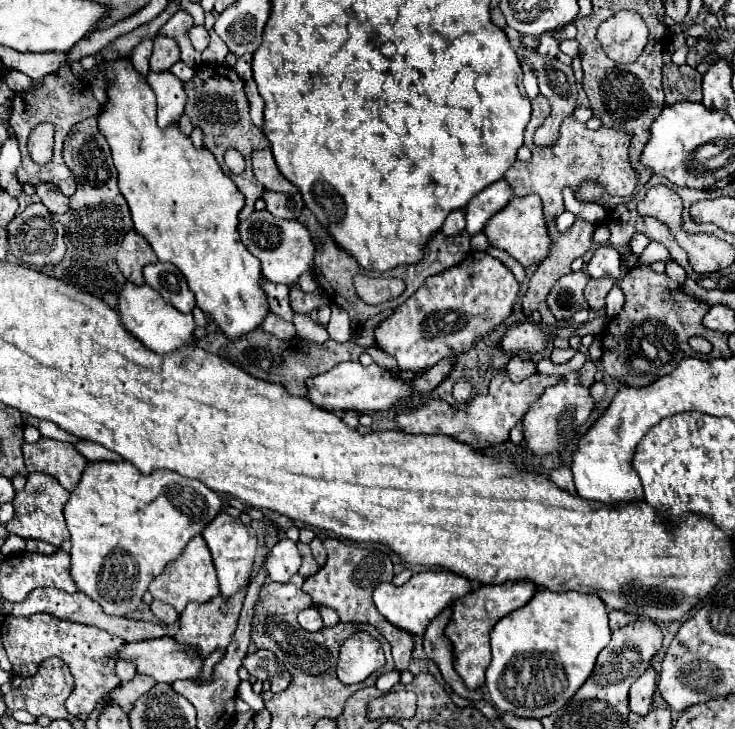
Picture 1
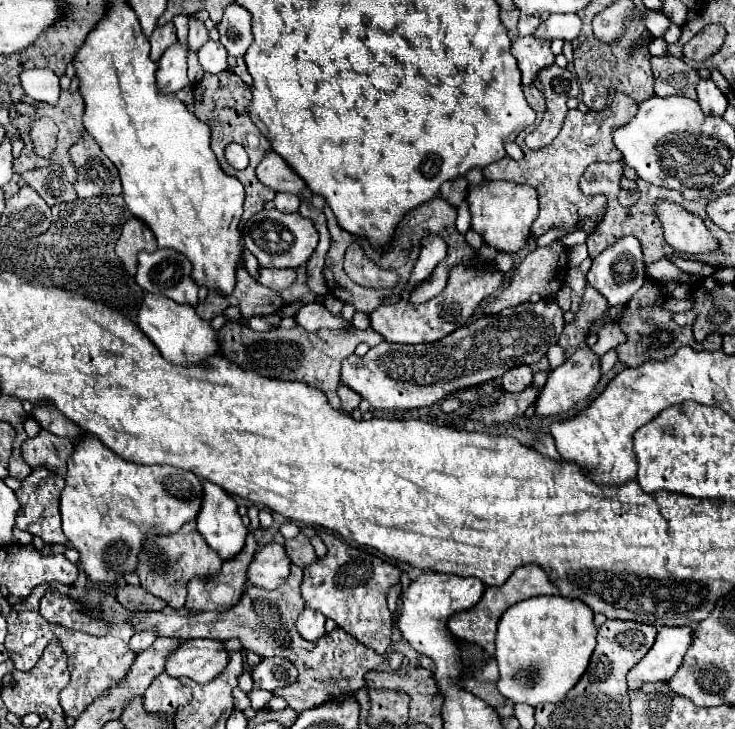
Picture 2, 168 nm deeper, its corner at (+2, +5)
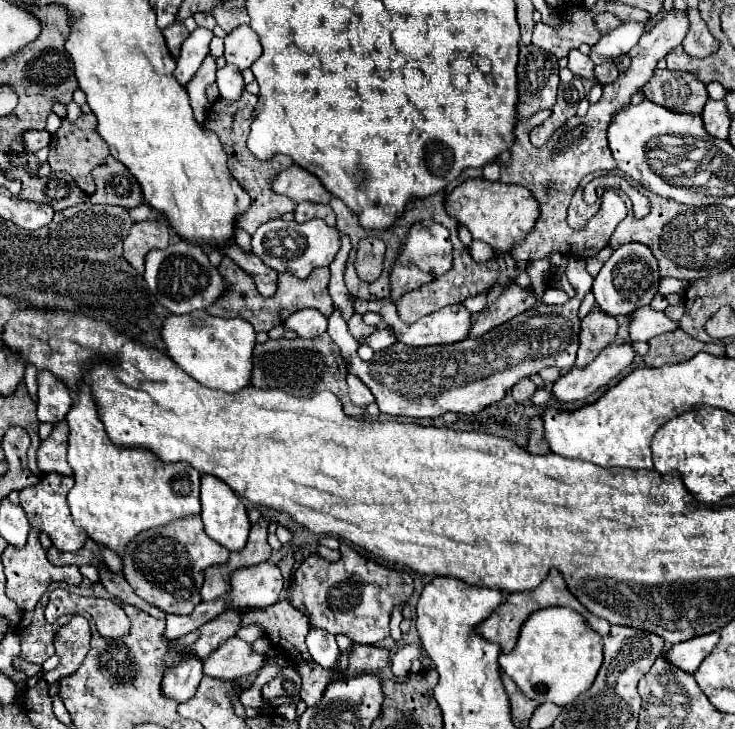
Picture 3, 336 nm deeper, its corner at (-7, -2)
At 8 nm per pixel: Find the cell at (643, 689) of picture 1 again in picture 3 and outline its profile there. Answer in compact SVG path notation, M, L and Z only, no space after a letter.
M711 633L711 635L701 635L695 639L687 639L683 643L671 645L665 651L665 661L685 673L693 673L707 657L707 653L715 649L717 641L719 641L719 633Z

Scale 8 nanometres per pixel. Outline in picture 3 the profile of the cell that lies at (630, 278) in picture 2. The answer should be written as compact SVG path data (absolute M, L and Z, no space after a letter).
M627 243L617 251L613 251L609 261L601 267L599 275L593 281L591 293L595 295L597 307L601 311L619 317L633 313L637 307L649 305L651 299L657 295L657 287L659 287L659 269L651 249L645 247L643 243Z

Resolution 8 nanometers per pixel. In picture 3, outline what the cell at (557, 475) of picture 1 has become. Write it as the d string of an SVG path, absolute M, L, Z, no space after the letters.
M533 417L533 419L531 419L531 433L529 433L527 451L529 451L529 453L539 453L539 455L551 453L549 443L547 443L545 433L543 433L543 419L541 419L541 417Z

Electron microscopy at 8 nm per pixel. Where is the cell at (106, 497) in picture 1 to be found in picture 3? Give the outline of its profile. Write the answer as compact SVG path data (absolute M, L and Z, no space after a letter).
M89 387L77 395L71 411L67 413L67 425L71 429L69 465L75 477L75 485L71 487L67 501L75 525L97 545L123 557L127 553L127 545L141 531L201 513L201 475L193 467L187 467L187 463L163 463L149 451L127 451L115 447L107 439L103 423L99 421Z

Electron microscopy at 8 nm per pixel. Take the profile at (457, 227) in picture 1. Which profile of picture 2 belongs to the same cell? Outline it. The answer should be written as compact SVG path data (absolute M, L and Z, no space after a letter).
M460 176L458 180L450 180L446 184L442 184L442 190L440 194L452 204L452 206L458 206L462 200L464 200L464 194L466 194L466 176Z

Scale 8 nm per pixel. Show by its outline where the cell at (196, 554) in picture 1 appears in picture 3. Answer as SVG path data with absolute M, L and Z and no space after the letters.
M193 515L191 519L169 523L169 527L155 527L137 535L135 543L127 547L127 555L123 557L123 573L135 593L151 605L165 613L189 615L201 601L199 589L203 585L203 571L213 565L223 565L227 559L229 551L209 539L203 529L203 521Z

